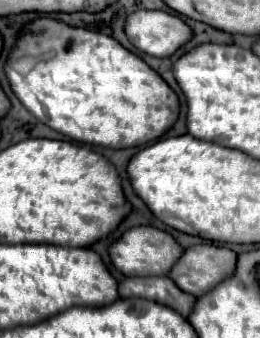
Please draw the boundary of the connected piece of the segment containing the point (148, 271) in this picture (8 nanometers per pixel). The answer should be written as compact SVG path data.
M134 227L122 235L120 241L116 241L110 247L110 259L116 265L118 271L122 271L128 277L154 277L154 275L168 275L170 269L178 263L178 259L184 255L184 249L176 243L176 239L160 231L156 227Z

